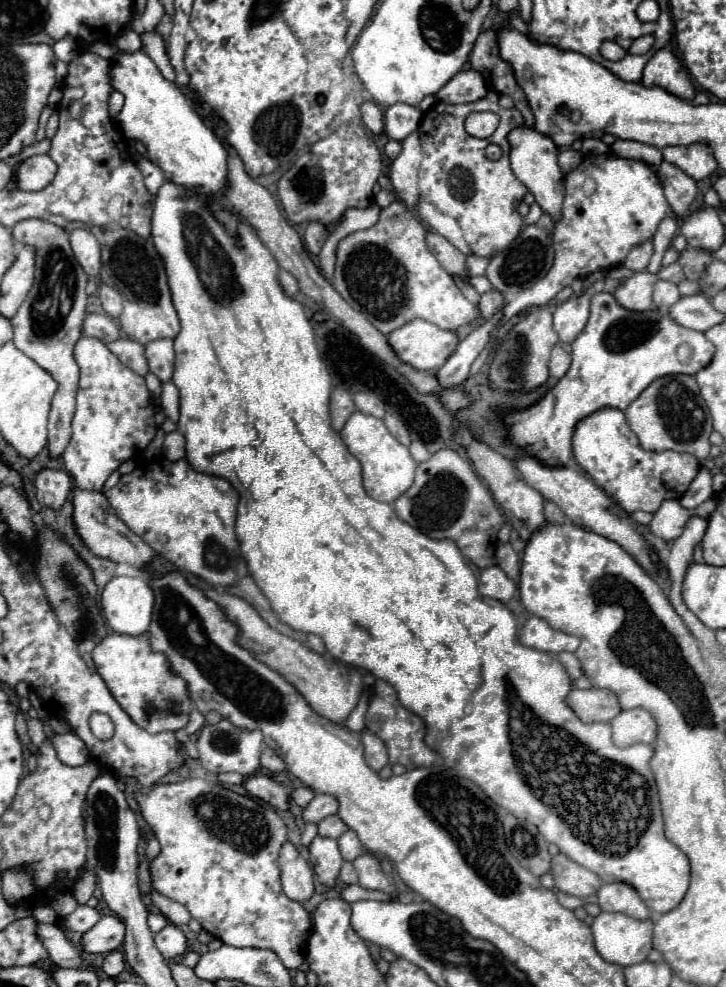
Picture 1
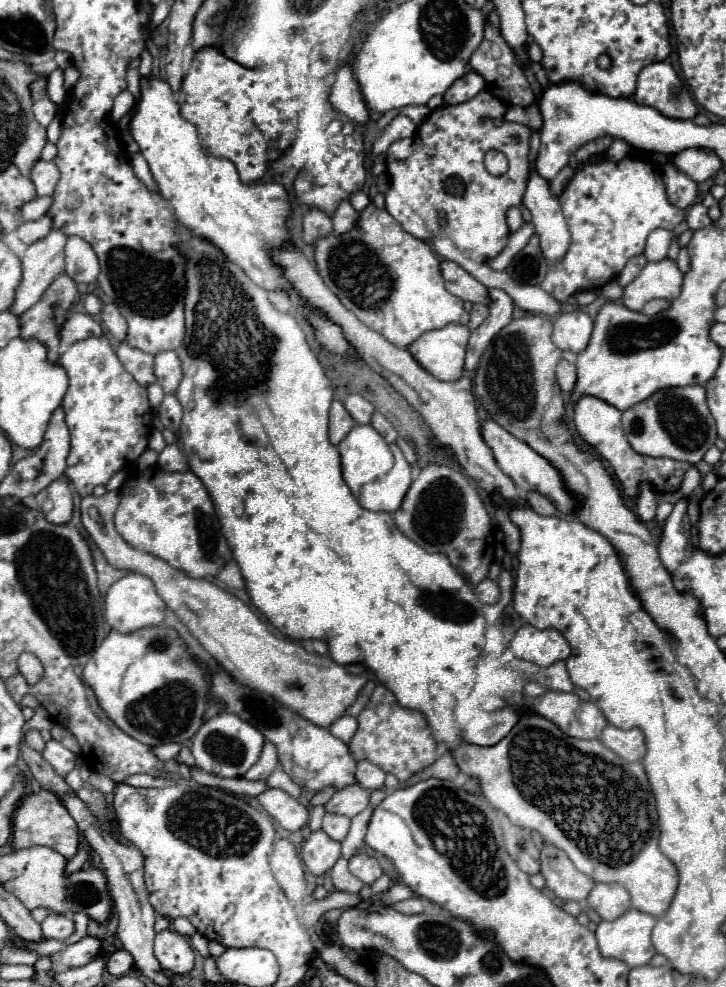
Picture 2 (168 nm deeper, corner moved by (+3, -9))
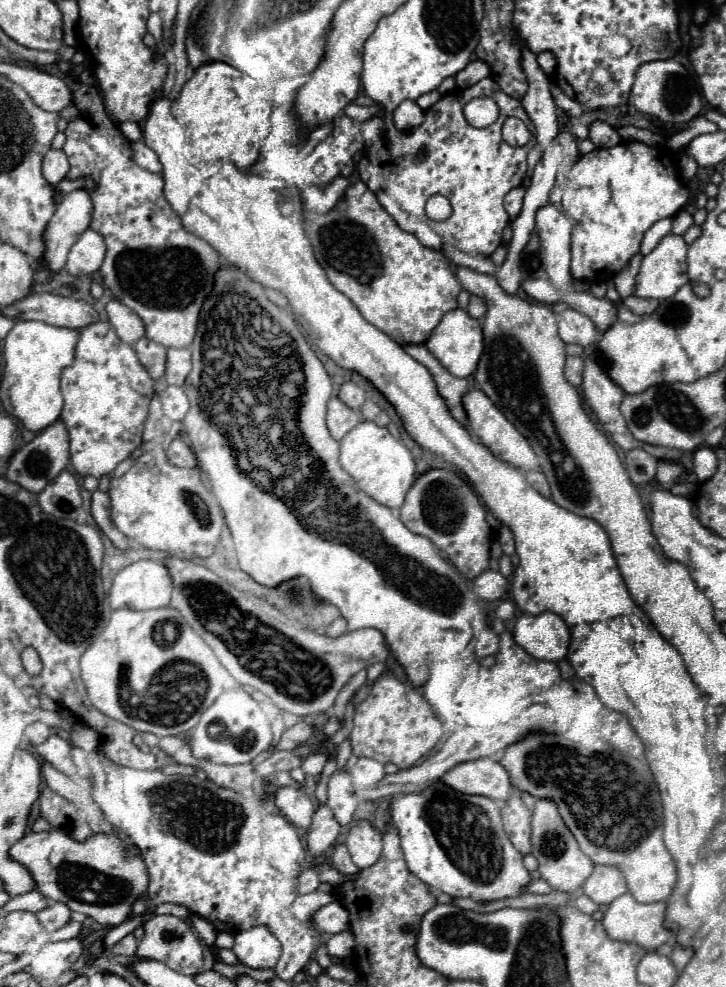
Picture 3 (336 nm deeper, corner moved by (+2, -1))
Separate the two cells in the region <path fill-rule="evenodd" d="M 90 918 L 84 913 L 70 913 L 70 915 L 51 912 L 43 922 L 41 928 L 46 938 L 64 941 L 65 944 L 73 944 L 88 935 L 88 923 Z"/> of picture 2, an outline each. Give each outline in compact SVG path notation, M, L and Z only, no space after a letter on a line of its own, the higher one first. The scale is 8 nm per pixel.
M51 912L43 922L41 922L43 935L46 938L65 941L75 932L75 922L70 915L56 914Z
M70 913L70 917L73 919L73 922L75 922L75 932L70 938L64 941L65 944L73 944L88 935L87 930L90 918L84 913Z

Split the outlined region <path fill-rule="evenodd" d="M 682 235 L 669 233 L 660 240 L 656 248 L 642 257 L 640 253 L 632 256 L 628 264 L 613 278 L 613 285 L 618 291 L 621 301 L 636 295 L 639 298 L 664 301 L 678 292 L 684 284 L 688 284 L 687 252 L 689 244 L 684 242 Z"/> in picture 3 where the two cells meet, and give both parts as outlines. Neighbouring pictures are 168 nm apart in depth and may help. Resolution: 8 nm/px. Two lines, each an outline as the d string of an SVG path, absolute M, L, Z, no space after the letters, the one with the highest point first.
M669 233L660 240L656 248L641 260L639 273L635 281L635 295L639 298L664 301L678 292L684 284L688 284L687 252L689 244L684 242L682 235Z
M640 253L632 256L628 264L613 278L613 285L618 291L622 302L625 298L635 295L635 281L639 273L642 258Z

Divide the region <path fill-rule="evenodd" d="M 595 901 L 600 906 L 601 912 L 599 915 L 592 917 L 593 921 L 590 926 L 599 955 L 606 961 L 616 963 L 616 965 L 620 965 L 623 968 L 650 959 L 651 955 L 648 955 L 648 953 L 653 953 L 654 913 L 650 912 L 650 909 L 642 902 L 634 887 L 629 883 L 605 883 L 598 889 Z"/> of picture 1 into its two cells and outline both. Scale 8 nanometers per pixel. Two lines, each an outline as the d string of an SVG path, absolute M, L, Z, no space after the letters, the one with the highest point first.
M629 883L603 884L597 891L595 901L600 906L601 912L624 913L640 920L654 917L654 913L650 912Z
M600 912L592 917L591 931L599 955L610 963L616 963L623 968L636 965L650 959L653 953L653 927L654 917L640 920L629 917L624 913Z

